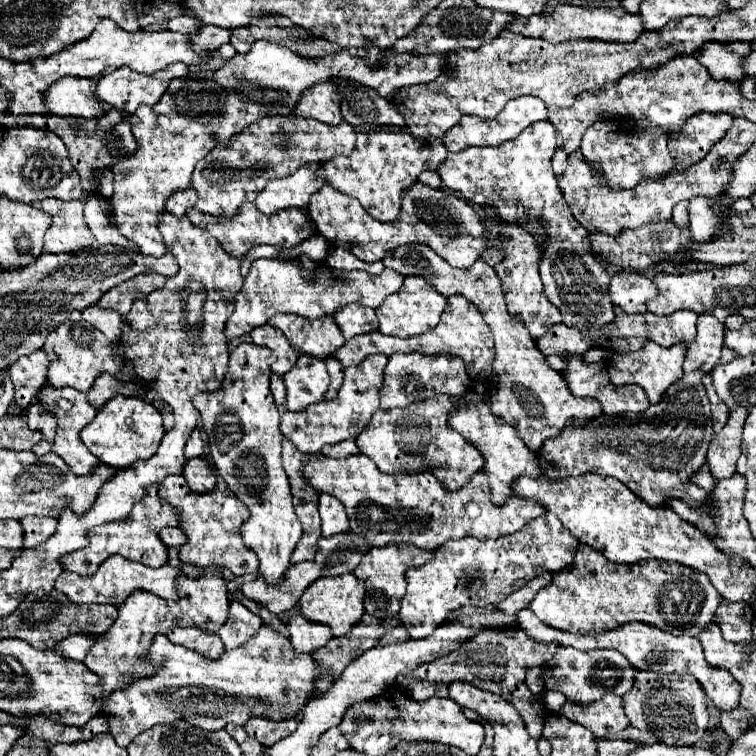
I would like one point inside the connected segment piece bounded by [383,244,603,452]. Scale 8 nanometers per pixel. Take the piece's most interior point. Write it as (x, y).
(529, 395)

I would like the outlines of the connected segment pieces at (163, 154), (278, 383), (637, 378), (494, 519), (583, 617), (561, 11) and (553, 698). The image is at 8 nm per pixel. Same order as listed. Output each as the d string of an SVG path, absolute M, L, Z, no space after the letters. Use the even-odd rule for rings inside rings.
M259 40L251 46L251 52L237 54L235 58L227 60L225 66L217 72L195 72L193 76L185 78L173 78L169 84L169 90L163 94L163 98L155 106L139 106L135 114L129 118L133 126L133 136L137 138L137 150L133 156L121 160L113 166L113 216L115 224L121 234L137 242L141 246L141 254L147 256L161 256L167 252L165 240L159 232L159 216L165 212L167 198L177 192L185 190L191 184L191 172L197 164L197 160L205 158L217 144L227 142L233 134L243 132L249 124L265 118L265 116L289 116L293 114L293 108L301 100L301 94L321 82L327 82L331 78L339 80L351 80L357 84L363 84L367 88L377 90L383 98L393 98L401 88L413 86L413 84L427 84L433 82L441 74L451 74L451 62L447 58L447 52L437 54L409 54L409 52L395 52L385 50L379 60L369 62L367 52L361 52L359 56L351 56L349 50L341 50L335 54L327 54L323 58L303 58L295 50Z
M279 374L271 376L271 392L275 396L277 406L283 406L285 404L285 384L283 384L283 378Z
M645 342L645 346L643 346L641 352L621 356L621 364L629 364L629 366L621 366L621 368L615 366L615 368L611 368L611 372L609 372L611 380L617 386L639 384L647 392L651 404L657 404L657 402L663 400L663 394L667 392L667 388L683 376L685 350L687 350L687 344L675 344L671 348L663 348L663 346L657 346L653 342Z
M365 454L337 460L309 460L301 470L309 486L343 502L349 514L351 532L365 538L371 546L413 542L417 548L435 550L447 540L465 536L475 536L479 540L501 538L521 530L527 522L545 514L545 508L535 500L517 496L505 502L505 506L495 506L491 502L489 480L483 472L475 474L459 490L449 491L430 470L389 476L381 472Z
M599 550L577 552L575 568L571 572L563 570L563 572L553 574L553 582L549 586L545 586L543 590L539 590L539 594L529 604L529 608L547 626L555 626L557 630L573 632L573 634L589 634L591 630L595 630L595 632L611 630L629 620L641 620L645 624L657 626L661 630L669 630L671 634L699 636L703 626L713 620L713 614L715 614L717 606L721 604L721 596L707 582L709 582L709 578L705 578L705 574L701 574L697 570L689 570L687 566L681 566L677 562L641 560L635 564L615 564L605 558Z
M559 4L553 14L539 14L533 18L517 18L509 24L509 30L523 34L527 38L543 38L547 42L565 42L565 40L605 40L605 42L633 42L645 32L639 14L631 14L625 8L583 8L571 4Z
M545 690L543 692L543 702L545 702L545 708L549 710L549 712L557 712L563 704L565 704L565 696L561 692Z

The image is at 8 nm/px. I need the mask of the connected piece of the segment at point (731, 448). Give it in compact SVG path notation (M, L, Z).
M747 406L733 408L729 412L725 428L719 434L715 434L713 442L709 444L707 462L711 466L711 474L715 480L725 480L735 474L735 464L741 450L741 434L747 414L749 414Z

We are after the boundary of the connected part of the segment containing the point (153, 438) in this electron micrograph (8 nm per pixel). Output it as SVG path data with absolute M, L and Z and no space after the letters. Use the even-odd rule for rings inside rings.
M115 396L97 410L95 420L89 422L79 436L89 452L95 454L103 464L113 468L129 468L137 460L149 460L157 452L163 434L163 418L153 404L133 396Z

